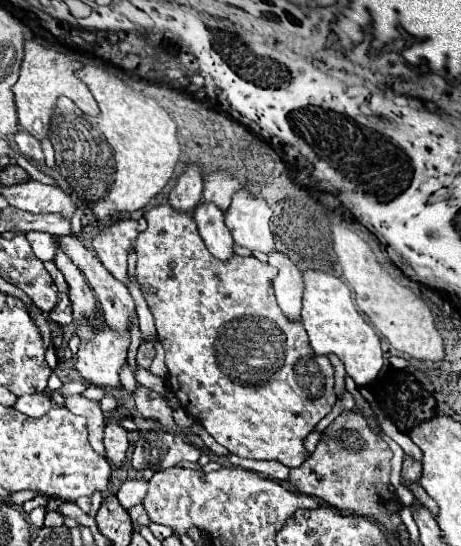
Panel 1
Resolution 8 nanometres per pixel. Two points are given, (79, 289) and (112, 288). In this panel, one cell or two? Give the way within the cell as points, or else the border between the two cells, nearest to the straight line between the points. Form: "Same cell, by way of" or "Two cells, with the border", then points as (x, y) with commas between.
Two cells, with the border (56, 243), (60, 244), (64, 253), (68, 254), (68, 257), (74, 261), (80, 268), (80, 271), (86, 276), (96, 296), (99, 312)

